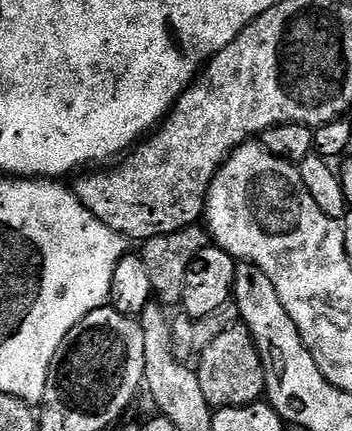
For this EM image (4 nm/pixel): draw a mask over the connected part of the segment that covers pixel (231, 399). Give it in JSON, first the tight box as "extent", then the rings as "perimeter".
{"extent":[195,320,265,410],"perimeter":[[[238,320],[231,328],[227,328],[227,332],[215,336],[215,340],[207,344],[207,348],[199,351],[199,358],[201,363],[196,363],[195,369],[199,385],[203,388],[203,396],[207,396],[210,406],[222,410],[262,401],[265,392],[263,364],[257,345],[244,322]]]}

